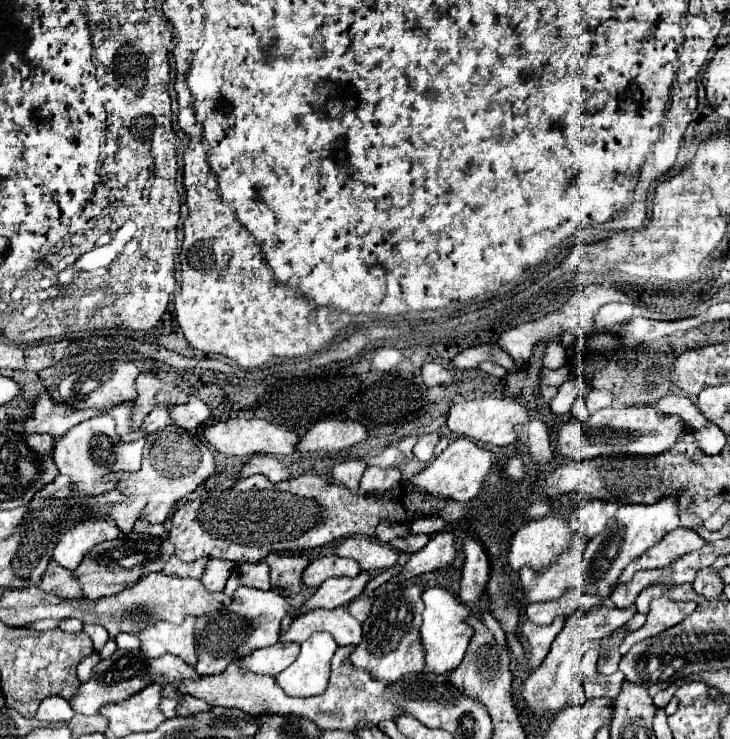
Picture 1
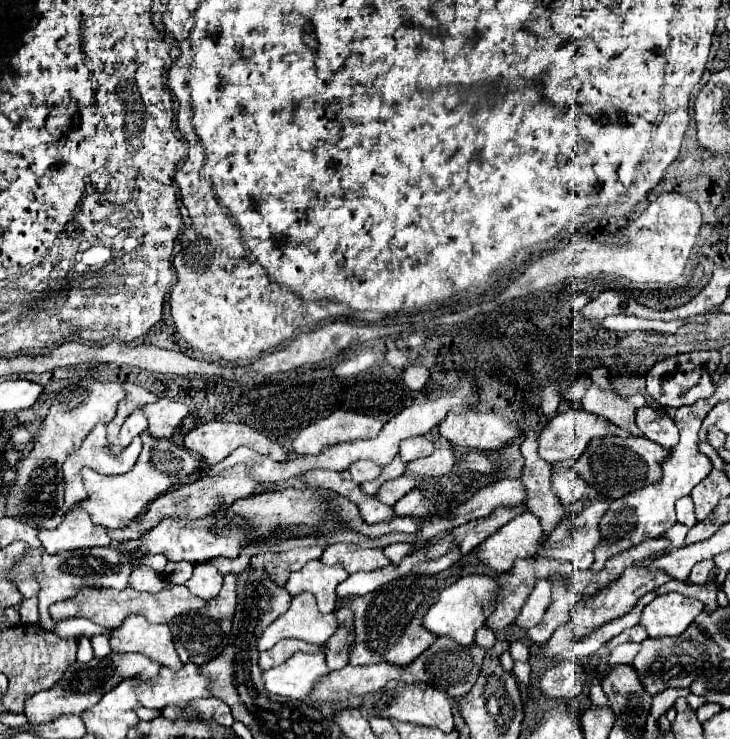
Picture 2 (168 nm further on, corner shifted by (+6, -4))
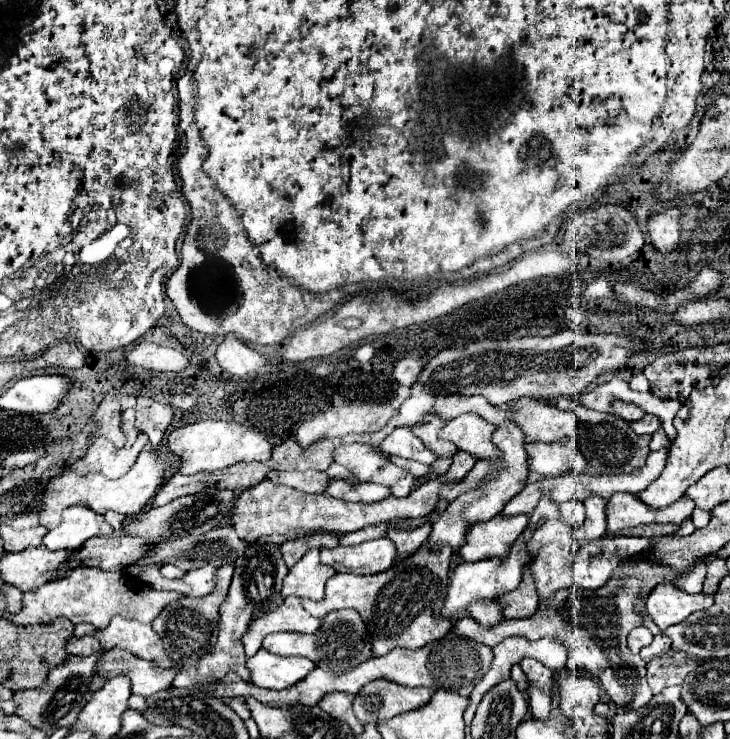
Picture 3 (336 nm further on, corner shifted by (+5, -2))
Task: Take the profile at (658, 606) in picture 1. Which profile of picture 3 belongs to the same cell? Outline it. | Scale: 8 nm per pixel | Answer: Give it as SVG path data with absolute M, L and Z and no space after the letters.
M658 584L646 598L650 618L660 630L684 622L692 612L712 606L714 600L706 594L688 594L672 584Z

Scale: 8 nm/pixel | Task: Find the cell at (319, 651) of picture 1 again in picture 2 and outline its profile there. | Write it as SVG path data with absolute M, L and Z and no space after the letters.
M297 652L281 666L263 670L263 682L271 694L303 700L311 692L317 678L325 676L327 672L329 668L323 654Z

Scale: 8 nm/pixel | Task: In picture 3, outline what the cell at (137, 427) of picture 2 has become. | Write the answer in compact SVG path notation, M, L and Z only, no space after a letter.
M126 408L124 412L122 412L122 430L124 430L124 434L126 434L126 446L132 446L134 444L134 440L138 438L138 434L140 434L140 430L136 428L136 418L134 418L134 408Z

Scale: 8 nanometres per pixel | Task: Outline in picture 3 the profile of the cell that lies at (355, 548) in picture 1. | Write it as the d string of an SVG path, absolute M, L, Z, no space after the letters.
M388 538L362 542L358 546L322 548L320 560L332 566L336 572L350 574L378 574L392 566L396 558L396 546Z

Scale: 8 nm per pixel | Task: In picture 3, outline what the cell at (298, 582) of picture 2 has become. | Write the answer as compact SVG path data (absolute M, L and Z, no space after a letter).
M310 550L284 578L282 596L294 594L318 602L324 598L324 586L334 574L336 570L332 566L324 566L320 562L318 550Z

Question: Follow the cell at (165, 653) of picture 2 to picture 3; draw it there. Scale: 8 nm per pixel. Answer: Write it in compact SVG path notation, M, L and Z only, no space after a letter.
M114 616L108 628L96 630L94 636L100 640L104 650L122 648L136 654L138 658L156 662L160 668L172 668L176 664L168 652L164 652L164 644L154 632L152 624L140 624L138 620Z

